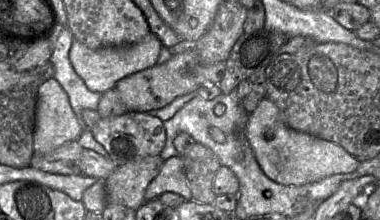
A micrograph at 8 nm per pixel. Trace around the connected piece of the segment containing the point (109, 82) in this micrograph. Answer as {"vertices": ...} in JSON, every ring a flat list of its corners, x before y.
{"vertices":[[151,32,140,42,121,47,91,49,81,42,73,40,69,58,75,72,86,86,93,92,103,94,113,89,121,79,155,66,162,47,159,38]]}

